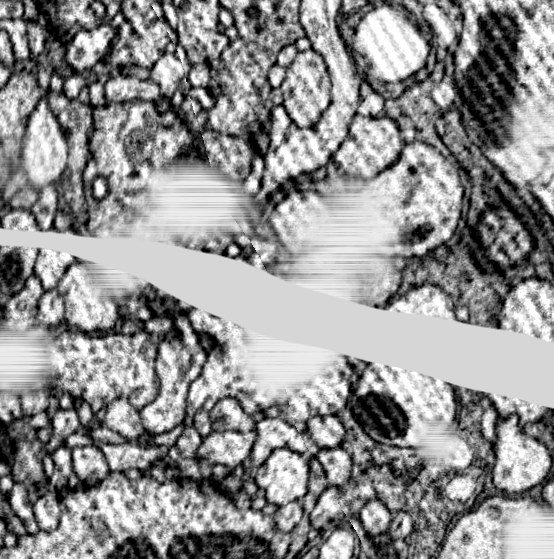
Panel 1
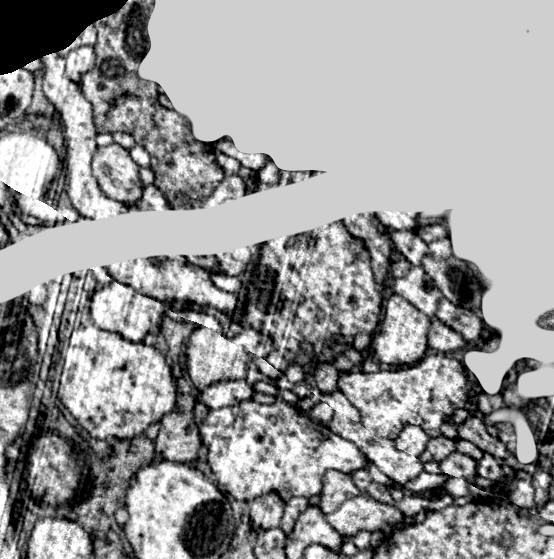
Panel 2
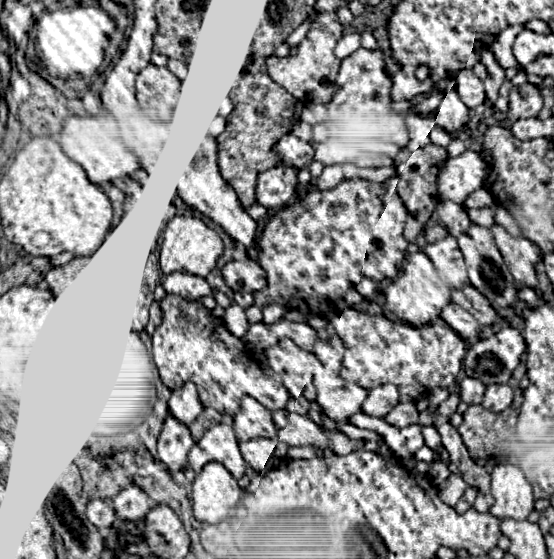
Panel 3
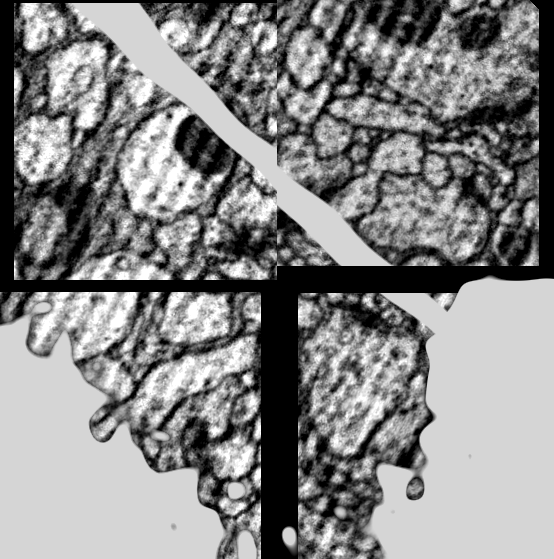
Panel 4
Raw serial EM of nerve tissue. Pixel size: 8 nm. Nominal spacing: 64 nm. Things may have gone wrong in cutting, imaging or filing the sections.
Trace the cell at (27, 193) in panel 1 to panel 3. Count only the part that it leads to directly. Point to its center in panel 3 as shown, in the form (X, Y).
(484, 217)

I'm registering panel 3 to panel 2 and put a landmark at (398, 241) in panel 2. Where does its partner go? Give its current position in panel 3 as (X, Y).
(443, 209)

